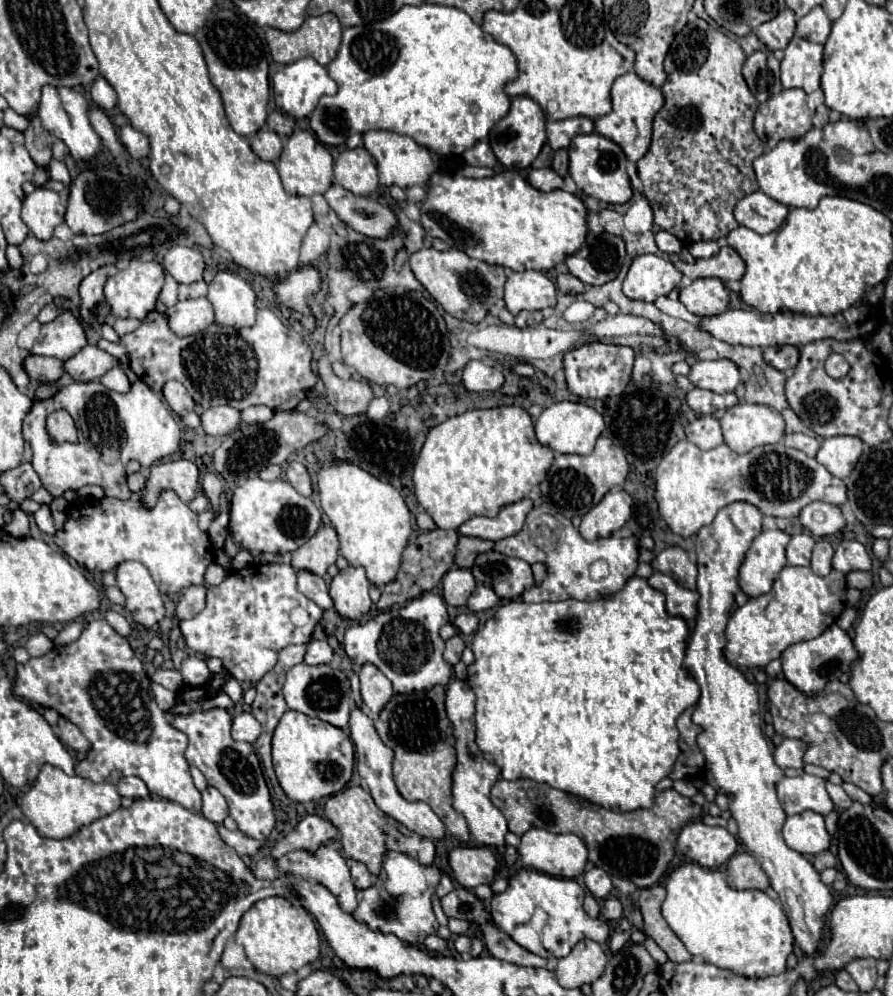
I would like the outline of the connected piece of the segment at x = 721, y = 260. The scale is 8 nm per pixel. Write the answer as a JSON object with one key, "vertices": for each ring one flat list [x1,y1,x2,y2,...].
{"vertices":[[724,245,718,255,710,257,710,259,698,259,694,265,680,261,676,255,672,255,670,259,690,279,718,277,722,281,740,281,746,271,742,257,728,245]]}

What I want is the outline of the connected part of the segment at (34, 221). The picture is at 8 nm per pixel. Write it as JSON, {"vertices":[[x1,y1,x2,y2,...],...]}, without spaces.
{"vertices":[[36,189,22,201,22,221,38,239,50,239,56,225,64,221,62,197,52,189]]}

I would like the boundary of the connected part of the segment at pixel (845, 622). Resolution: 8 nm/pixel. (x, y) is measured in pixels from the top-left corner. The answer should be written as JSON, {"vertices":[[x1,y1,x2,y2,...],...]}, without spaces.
{"vertices":[[846,607,837,619,837,624,841,629,847,631,851,628,856,618,856,611,851,607]]}

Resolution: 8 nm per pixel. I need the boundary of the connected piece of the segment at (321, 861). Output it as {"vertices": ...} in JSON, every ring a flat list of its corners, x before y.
{"vertices":[[324,845,316,853,294,851,278,859,278,869,284,873,302,875,304,879,314,879,328,887,338,899,342,911,354,913,356,909,356,887,352,883,346,859,340,847]]}

